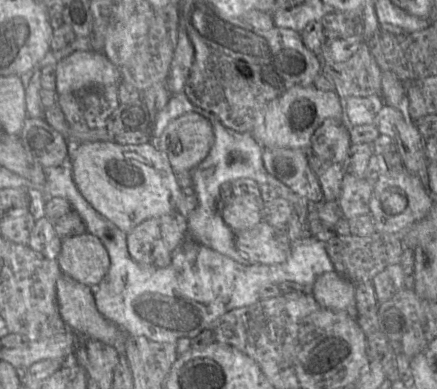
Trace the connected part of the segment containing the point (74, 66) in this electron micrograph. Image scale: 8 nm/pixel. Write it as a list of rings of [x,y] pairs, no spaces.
[[[76,51],[55,65],[55,92],[62,95],[91,87],[118,85],[119,68],[102,52]]]

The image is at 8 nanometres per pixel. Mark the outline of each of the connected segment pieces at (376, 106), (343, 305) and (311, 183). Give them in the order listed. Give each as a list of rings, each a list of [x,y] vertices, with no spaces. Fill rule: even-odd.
[[[381,96],[349,97],[340,99],[343,110],[343,121],[349,127],[371,125],[376,115],[384,107]]]
[[[337,272],[320,275],[311,288],[311,294],[324,308],[332,311],[346,310],[355,301],[356,284]]]
[[[264,148],[262,158],[269,174],[309,203],[317,204],[324,200],[320,183],[308,164],[308,150]]]

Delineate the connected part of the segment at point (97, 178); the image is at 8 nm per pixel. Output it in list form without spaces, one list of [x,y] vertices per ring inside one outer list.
[[[83,142],[72,154],[70,163],[74,183],[82,196],[125,234],[149,218],[177,210],[182,188],[175,171],[154,143]]]

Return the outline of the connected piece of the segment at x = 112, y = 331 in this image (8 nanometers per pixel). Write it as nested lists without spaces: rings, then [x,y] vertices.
[[[63,273],[57,280],[56,294],[60,316],[74,333],[82,338],[99,340],[113,346],[117,350],[119,357],[120,355],[124,355],[126,338],[131,335],[112,321],[106,319],[97,310],[95,299],[89,286],[86,286]]]

